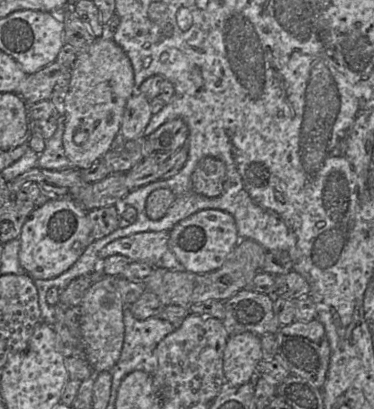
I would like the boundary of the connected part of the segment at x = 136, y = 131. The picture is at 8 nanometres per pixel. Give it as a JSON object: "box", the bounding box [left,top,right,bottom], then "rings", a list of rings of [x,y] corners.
{"box":[120,90,153,141],"rings":[[[136,90],[127,100],[120,133],[127,141],[143,136],[153,114],[150,108],[150,101]]]}

